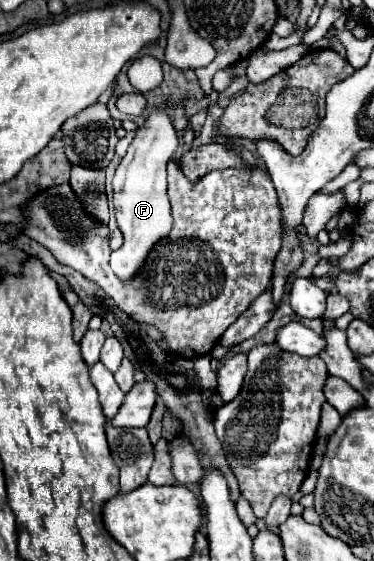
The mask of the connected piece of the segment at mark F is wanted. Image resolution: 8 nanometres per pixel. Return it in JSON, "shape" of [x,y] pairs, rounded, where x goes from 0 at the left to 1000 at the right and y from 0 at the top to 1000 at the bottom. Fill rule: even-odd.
{"shape":[[[412,191],[385,223],[364,234],[342,273],[326,280],[305,308],[305,376],[316,408],[332,419],[332,437],[316,447],[299,447],[294,476],[321,501],[348,501],[364,494],[364,487],[385,476],[406,440],[460,412],[460,376],[444,344],[444,298],[476,258],[476,234],[460,219],[449,191]]]}

